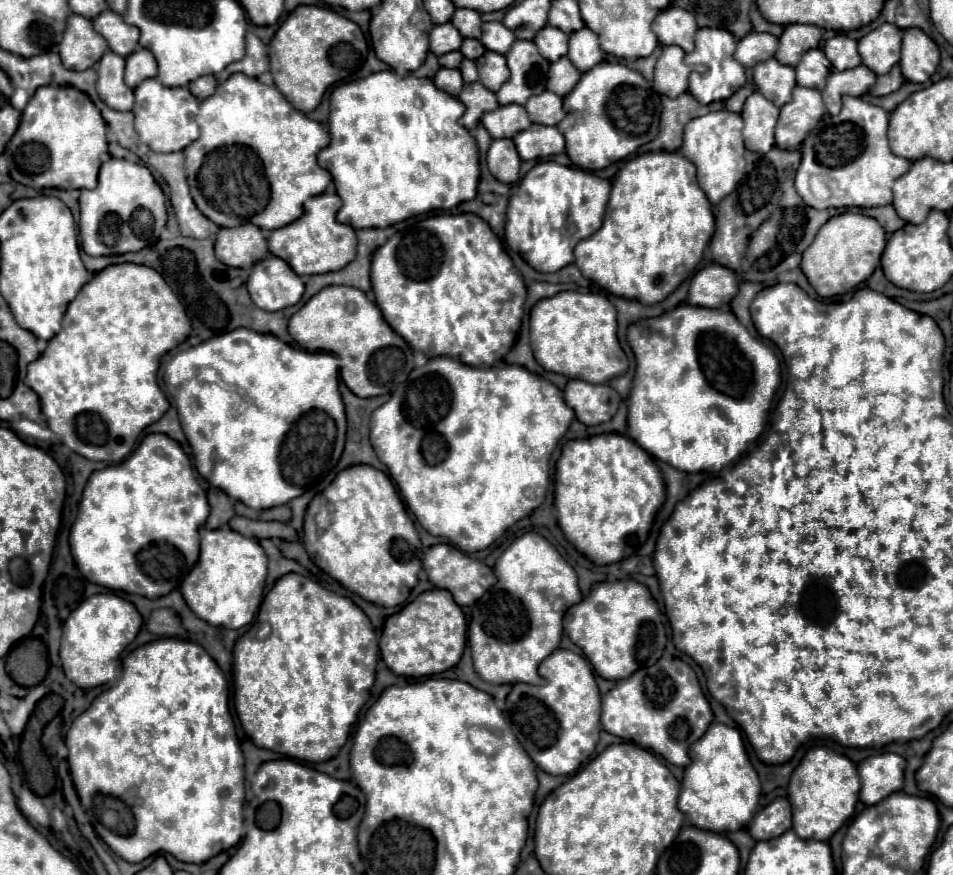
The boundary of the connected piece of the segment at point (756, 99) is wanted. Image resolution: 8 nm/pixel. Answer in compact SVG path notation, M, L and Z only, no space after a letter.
M754 92L744 102L740 116L744 120L744 128L742 128L744 146L760 154L766 154L768 150L772 150L778 108L770 100L766 100L760 92Z

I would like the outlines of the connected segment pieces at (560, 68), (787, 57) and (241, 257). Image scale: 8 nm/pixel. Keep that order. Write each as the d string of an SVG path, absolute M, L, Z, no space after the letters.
M560 58L558 62L550 64L546 88L558 96L566 96L576 86L578 78L580 72L574 68L574 64L568 58Z
M788 24L780 36L780 46L776 50L776 60L784 66L796 66L806 50L818 48L822 30L810 24Z
M254 224L238 228L220 228L216 234L216 256L232 268L252 268L268 252L262 230Z

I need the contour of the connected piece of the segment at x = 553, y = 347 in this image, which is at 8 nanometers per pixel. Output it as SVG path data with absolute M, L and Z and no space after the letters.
M560 292L552 298L544 298L542 302L538 302L530 312L530 346L534 350L536 362L544 370L564 374L566 378L582 378L586 382L608 382L628 370L628 358L618 342L616 308L602 294Z

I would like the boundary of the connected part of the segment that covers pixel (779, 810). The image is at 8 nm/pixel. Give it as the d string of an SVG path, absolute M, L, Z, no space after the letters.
M776 798L772 804L762 808L748 826L754 840L770 840L792 828L792 810L786 798Z

